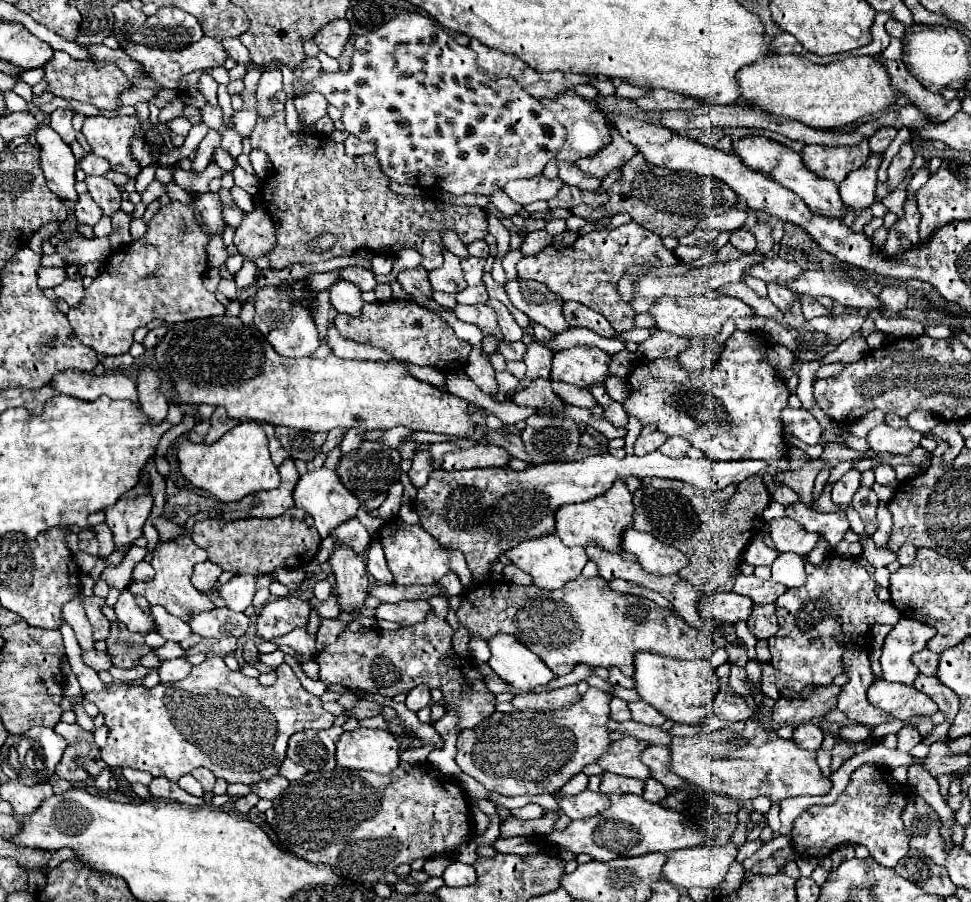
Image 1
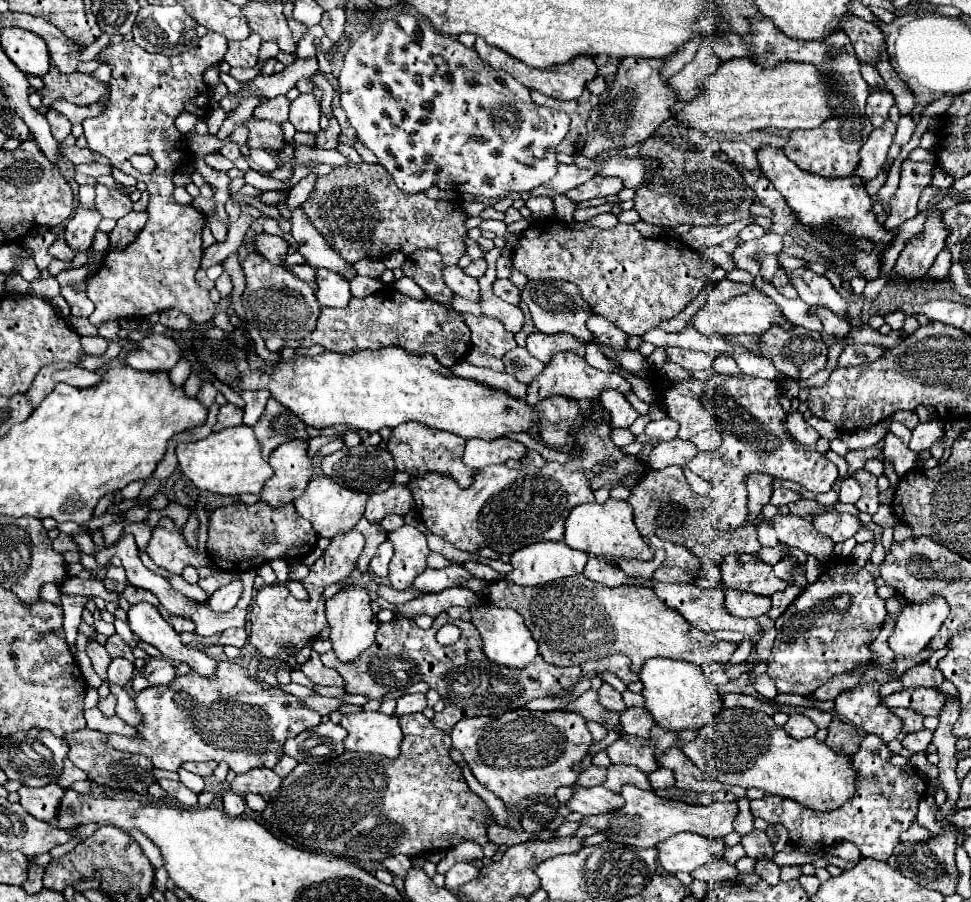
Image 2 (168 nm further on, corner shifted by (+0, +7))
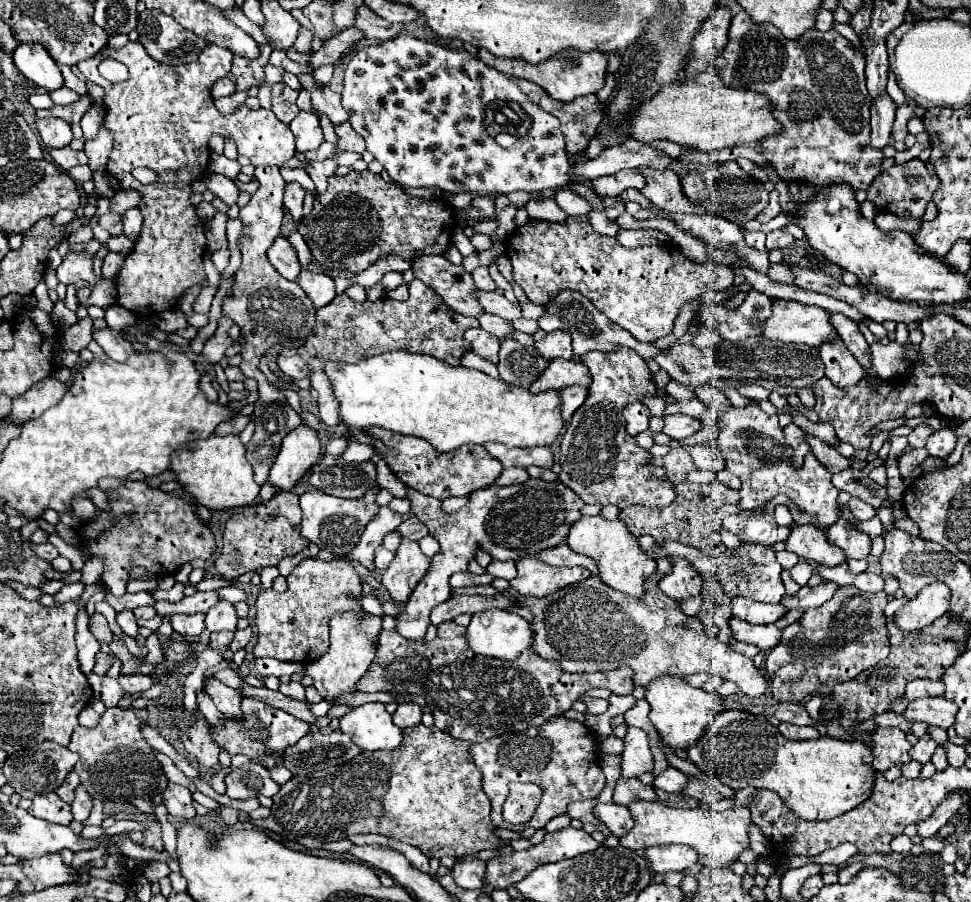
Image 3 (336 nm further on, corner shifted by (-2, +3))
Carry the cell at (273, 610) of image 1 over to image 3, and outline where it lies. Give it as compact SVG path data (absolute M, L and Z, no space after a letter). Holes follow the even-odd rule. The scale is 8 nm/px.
M303 560L287 578L287 590L265 590L257 598L257 644L255 658L269 656L285 662L309 664L329 650L329 620L339 612L363 612L359 598L363 594L359 574L343 560Z

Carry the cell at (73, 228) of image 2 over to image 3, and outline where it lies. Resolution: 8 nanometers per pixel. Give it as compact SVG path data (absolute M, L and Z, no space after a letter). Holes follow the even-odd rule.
M77 252L67 254L61 262L61 266L57 268L57 278L65 286L75 284L79 280L85 280L87 284L93 286L97 282L97 278L95 278L93 268L91 268L91 256L89 254L77 254Z

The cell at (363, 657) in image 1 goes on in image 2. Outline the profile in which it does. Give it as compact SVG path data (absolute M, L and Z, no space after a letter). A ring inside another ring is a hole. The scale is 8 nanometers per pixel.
M439 614L429 630L421 630L413 620L393 618L387 624L379 624L379 630L375 634L375 642L353 662L341 662L333 650L321 654L321 662L327 668L333 668L341 674L345 680L345 692L349 694L363 694L367 698L383 698L385 694L393 694L399 688L407 688L417 680L427 682L433 690L441 694L445 700L445 710L441 714L435 714L433 726L441 732L451 732L453 726L461 718L471 716L499 716L507 710L523 708L527 700L541 698L541 696L553 696L561 688L569 688L577 684L583 676L589 672L601 672L609 670L617 674L625 684L633 684L639 680L635 672L629 670L629 660L623 654L611 654L599 660L591 660L579 666L551 666L541 656L537 656L527 668L513 670L503 668L497 664L491 664L487 656L483 656L481 650L481 638L477 628L471 622L455 620L447 614ZM445 624L455 624L461 628L461 638L451 646L441 646L435 640L437 630Z

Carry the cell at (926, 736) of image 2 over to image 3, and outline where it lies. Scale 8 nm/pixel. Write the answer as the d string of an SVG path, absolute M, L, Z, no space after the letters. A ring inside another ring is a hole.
M925 734L925 736L923 736L923 738L919 738L919 742L909 750L909 756L911 756L913 760L917 760L917 762L921 762L921 764L925 764L925 762L929 762L929 760L931 760L931 756L933 756L935 748L937 748L937 742L935 742L929 734Z

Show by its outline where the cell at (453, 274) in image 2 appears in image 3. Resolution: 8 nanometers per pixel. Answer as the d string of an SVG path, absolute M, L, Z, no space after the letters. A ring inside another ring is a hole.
M477 292L477 298L481 300L481 306L485 308L485 312L491 312L491 314L497 314L509 322L521 318L521 308L519 304L511 304L503 294L497 294L497 292Z

